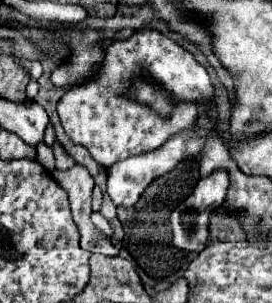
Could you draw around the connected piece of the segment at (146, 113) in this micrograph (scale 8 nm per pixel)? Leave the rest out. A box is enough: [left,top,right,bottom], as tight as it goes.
[57,29,213,167]

